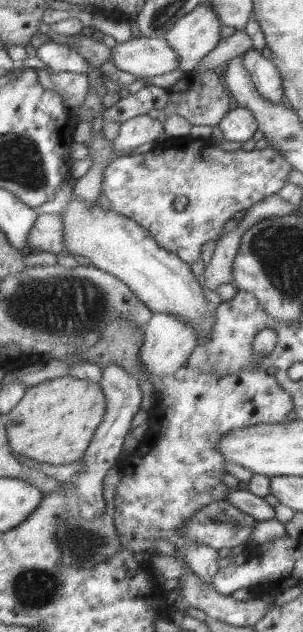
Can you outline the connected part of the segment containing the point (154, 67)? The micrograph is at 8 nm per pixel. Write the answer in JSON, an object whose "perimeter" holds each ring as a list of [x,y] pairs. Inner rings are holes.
{"perimeter":[[[138,35],[136,38],[130,37],[126,42],[116,43],[111,50],[110,60],[114,66],[118,70],[129,72],[136,78],[158,76],[176,69],[178,57],[163,37],[148,38]]]}

